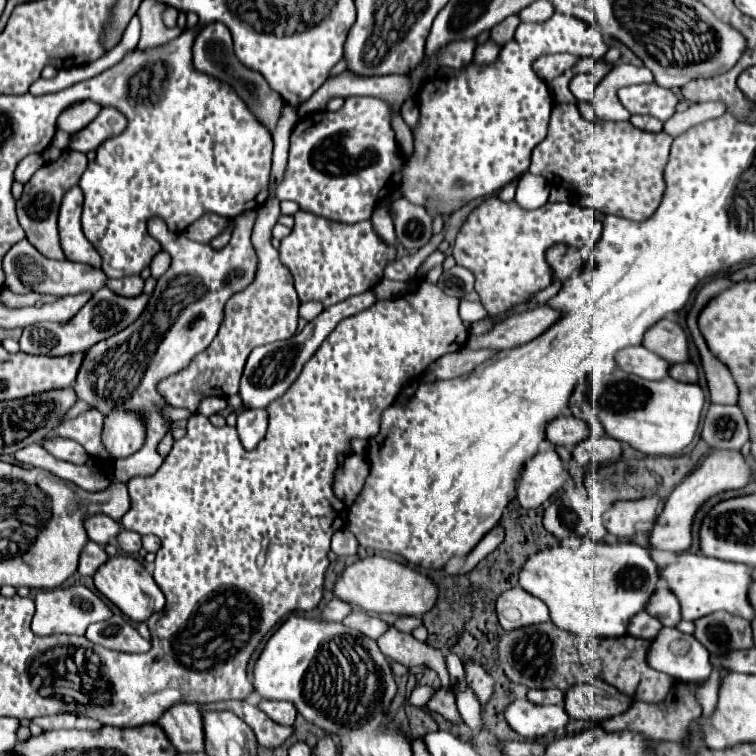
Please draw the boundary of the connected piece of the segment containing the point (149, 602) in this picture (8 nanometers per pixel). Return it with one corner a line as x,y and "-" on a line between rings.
112,556
110,560
106,560
94,574
94,586
134,622
148,620
154,612
160,612
166,604
166,598
162,590
156,586
154,578
132,556

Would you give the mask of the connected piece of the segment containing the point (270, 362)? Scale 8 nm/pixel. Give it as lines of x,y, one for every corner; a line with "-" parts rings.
372,290
364,292
364,294
356,294
350,296
348,300
334,304
332,308
326,308
320,316
316,316
312,322
306,324
306,328
282,342
272,342
266,346
258,346
246,362
244,374
242,374
242,382
240,382
240,396
244,400
244,408
264,408
266,404
270,404
272,400
276,400
278,396
282,396
288,386
298,378
298,374
302,372
302,366
310,360
310,356
318,350
318,346
326,340
326,336
336,328
336,324
348,316
354,316
366,308
370,308
376,302

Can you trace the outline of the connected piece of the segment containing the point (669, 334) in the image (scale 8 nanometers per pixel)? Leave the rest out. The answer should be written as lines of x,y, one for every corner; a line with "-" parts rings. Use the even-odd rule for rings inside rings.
672,318
658,320
648,332
644,334
644,348
664,356
670,364
674,362
688,362
688,340
684,330

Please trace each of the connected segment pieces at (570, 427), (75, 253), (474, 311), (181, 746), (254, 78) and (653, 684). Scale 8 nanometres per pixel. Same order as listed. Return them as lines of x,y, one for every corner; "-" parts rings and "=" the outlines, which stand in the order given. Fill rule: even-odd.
570,414
558,416
556,420
552,420
544,426
544,440
554,446
572,448
578,442
582,442
588,434
590,434
590,430
588,430
586,422
572,418
=
78,186
70,188
60,204
60,216
58,216
58,232
60,232
60,248
70,262
88,264
92,268
100,268
102,260
100,254
92,248
92,244
86,240
82,226
80,226
80,214
82,214
82,190
=
466,300
460,302
460,318
466,326
472,322
484,320
486,316
488,316
488,312
484,310
484,306
480,302
466,302
=
174,704
156,720
178,752
204,752
202,714
196,704
=
212,22
212,24
204,26
204,28
198,32
196,40
194,40
192,52
194,52
194,66
196,66
196,70
200,70
200,72
204,72
204,74
208,74
208,76
214,76
214,78
230,84
230,86
236,90
236,94
246,102
246,106
254,112
254,116
256,116
270,132
276,128
276,122
278,122
280,110
282,110
282,98
280,98
278,92
274,92
274,90
266,84
266,80
264,80
258,72
252,72
252,70
244,68
244,66
238,62
238,58
234,56
234,50
232,50
232,36
230,36
230,32
228,32
228,28
226,28
224,24
=
620,636
620,638
602,638
600,648
598,648
598,678
604,682
612,684
626,696
632,696
634,700
642,702
662,702
664,696
668,694
670,686
674,684
674,678
652,670
646,664
646,652
648,652
648,640
640,640
634,636

